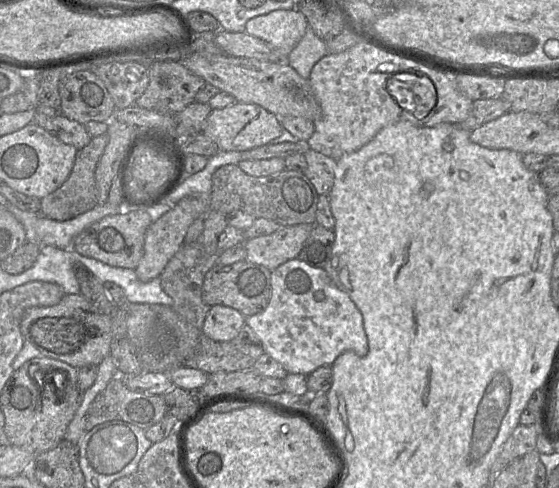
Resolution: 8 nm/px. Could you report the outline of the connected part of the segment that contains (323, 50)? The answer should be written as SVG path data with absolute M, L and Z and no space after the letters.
M308 26L305 35L287 57L287 63L302 78L309 79L314 65L328 55L326 42L318 38Z

